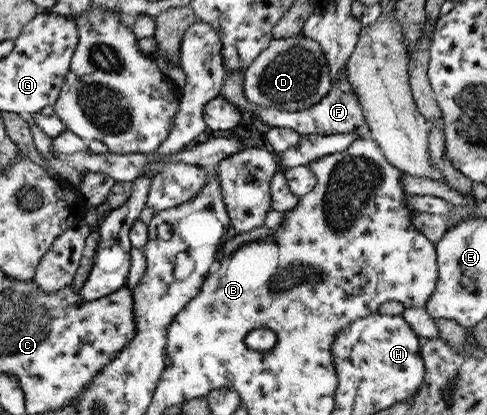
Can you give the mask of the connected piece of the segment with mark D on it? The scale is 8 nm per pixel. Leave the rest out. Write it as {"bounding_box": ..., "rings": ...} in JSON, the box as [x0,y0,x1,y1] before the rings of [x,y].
{"bounding_box":[243,34,331,112],"rings":[[[297,34],[289,38],[271,38],[253,62],[243,71],[243,95],[252,105],[275,107],[295,112],[315,105],[331,88],[327,60],[313,38]]]}

